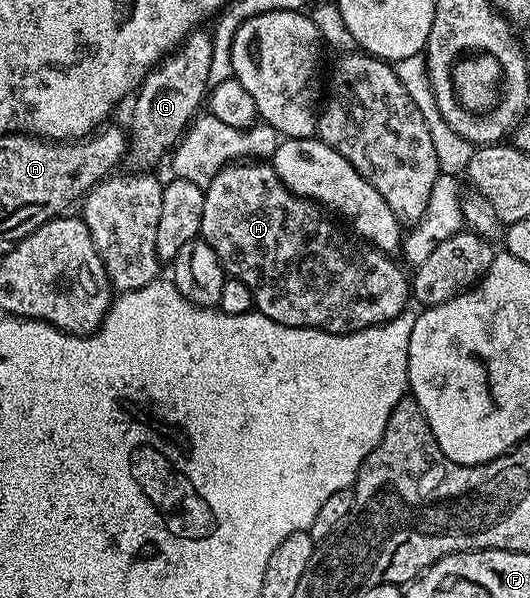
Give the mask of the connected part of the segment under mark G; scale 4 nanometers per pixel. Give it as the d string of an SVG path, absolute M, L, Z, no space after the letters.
M194 31L186 37L184 43L179 46L177 49L174 49L156 69L153 69L152 72L145 77L145 80L142 82L139 92L136 94L137 102L133 105L133 122L130 125L127 125L127 136L129 138L129 147L127 150L127 165L130 165L128 168L133 171L153 171L156 170L156 165L160 163L161 160L166 157L167 154L181 141L182 137L186 134L186 130L189 129L190 125L193 124L195 118L198 116L199 110L197 108L202 108L203 102L206 100L207 94L210 92L211 86L209 84L208 75L211 70L211 55L212 55L212 43L213 38L208 32L201 33L205 31Z

